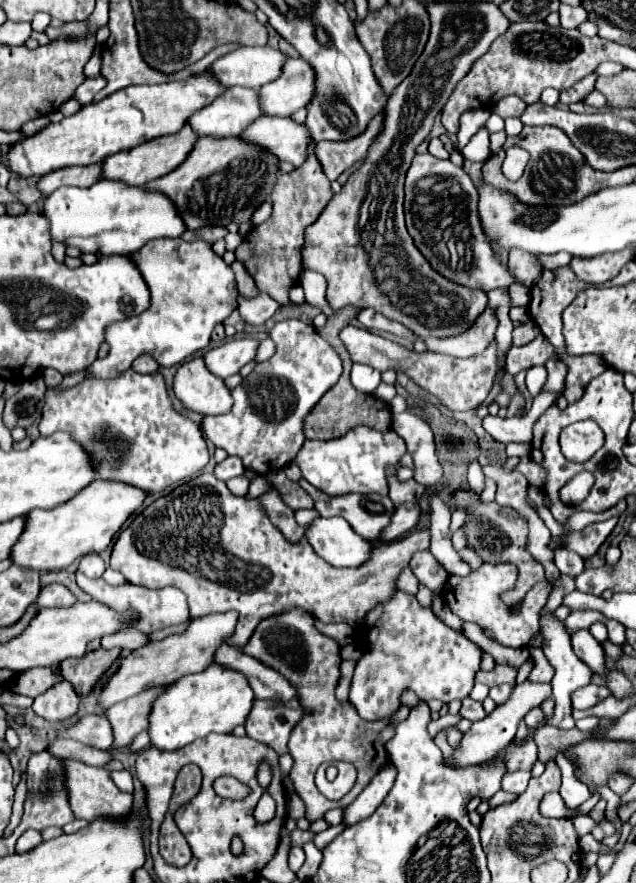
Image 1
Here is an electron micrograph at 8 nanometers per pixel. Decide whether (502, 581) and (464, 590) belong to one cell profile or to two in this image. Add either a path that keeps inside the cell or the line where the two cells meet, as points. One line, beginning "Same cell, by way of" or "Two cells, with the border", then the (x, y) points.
Same cell, by way of (483, 592)

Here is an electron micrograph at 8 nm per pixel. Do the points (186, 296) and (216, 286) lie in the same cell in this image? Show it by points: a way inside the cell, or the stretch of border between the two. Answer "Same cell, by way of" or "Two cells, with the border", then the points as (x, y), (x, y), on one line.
Same cell, by way of (215, 285)

